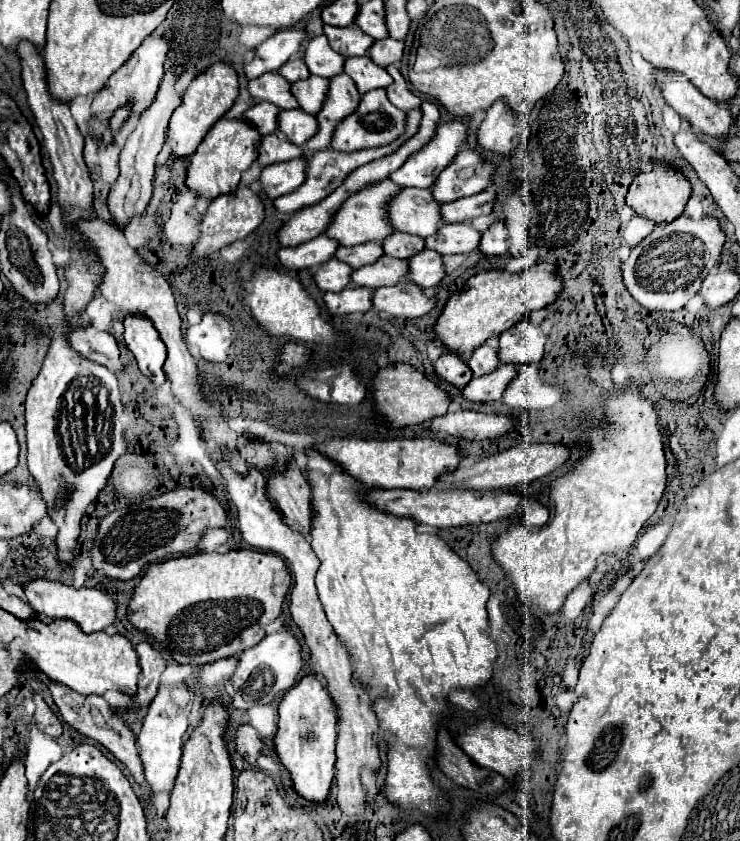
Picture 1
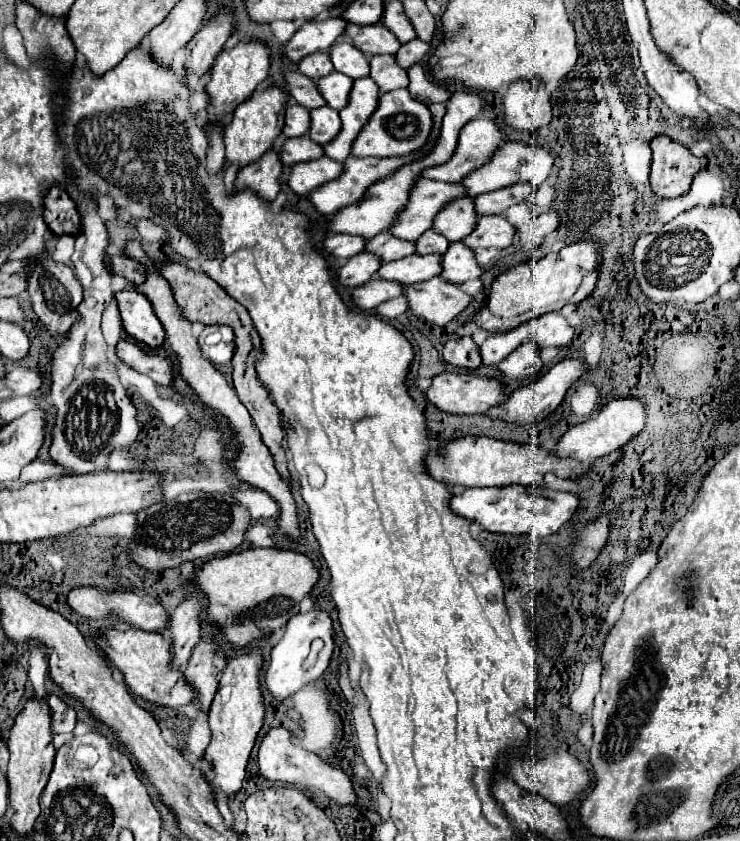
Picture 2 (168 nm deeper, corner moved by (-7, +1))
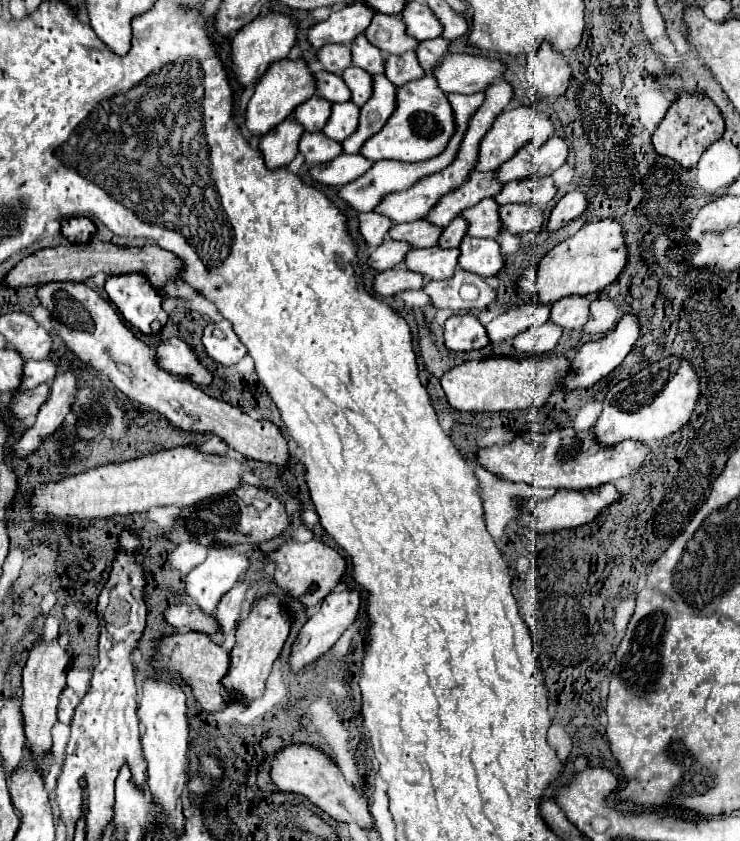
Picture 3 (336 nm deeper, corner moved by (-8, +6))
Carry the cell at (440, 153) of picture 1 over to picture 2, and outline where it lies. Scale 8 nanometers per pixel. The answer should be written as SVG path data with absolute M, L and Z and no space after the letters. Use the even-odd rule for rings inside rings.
M487 117L473 119L461 129L455 155L447 163L423 171L423 177L435 181L459 183L471 171L483 167L487 159L495 155L495 151L501 147L503 141L505 141L505 133L499 129L499 125L493 119Z

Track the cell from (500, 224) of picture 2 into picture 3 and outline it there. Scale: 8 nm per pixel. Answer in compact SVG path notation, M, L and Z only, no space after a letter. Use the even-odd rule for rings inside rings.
M504 204L500 206L500 220L504 222L504 232L526 234L540 230L544 222L544 214L524 204Z

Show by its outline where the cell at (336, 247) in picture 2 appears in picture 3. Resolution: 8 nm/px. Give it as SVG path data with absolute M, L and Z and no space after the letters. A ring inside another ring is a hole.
M376 212L358 214L358 222L360 222L358 232L360 232L362 240L368 246L372 246L372 248L376 248L378 244L382 244L382 240L386 238L386 234L388 234L388 230L392 226L392 222L388 218L384 218L384 216L376 214Z

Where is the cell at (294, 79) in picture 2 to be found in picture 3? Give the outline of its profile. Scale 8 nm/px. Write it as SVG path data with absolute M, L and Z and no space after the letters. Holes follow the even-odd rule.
M318 72L314 74L316 80L316 96L328 100L328 102L343 103L350 100L350 90L342 82L340 76L332 72Z

